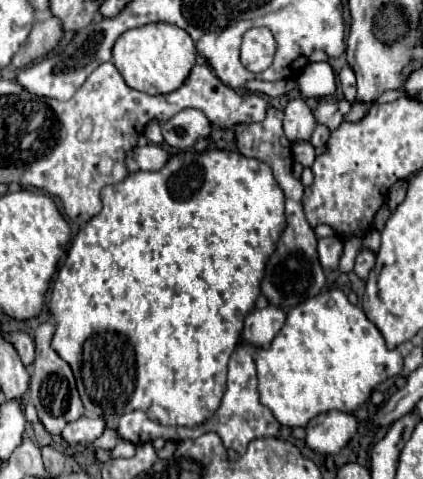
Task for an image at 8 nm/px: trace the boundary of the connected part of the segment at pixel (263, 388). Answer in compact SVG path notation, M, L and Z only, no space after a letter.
M323 289L317 297L309 297L287 311L283 329L275 335L269 347L257 350L255 357L259 377L259 397L271 409L275 419L287 427L305 427L313 417L329 409L355 413L371 395L375 385L401 373L403 359L397 349L387 349L377 325L369 321L359 305L349 303L341 289Z

